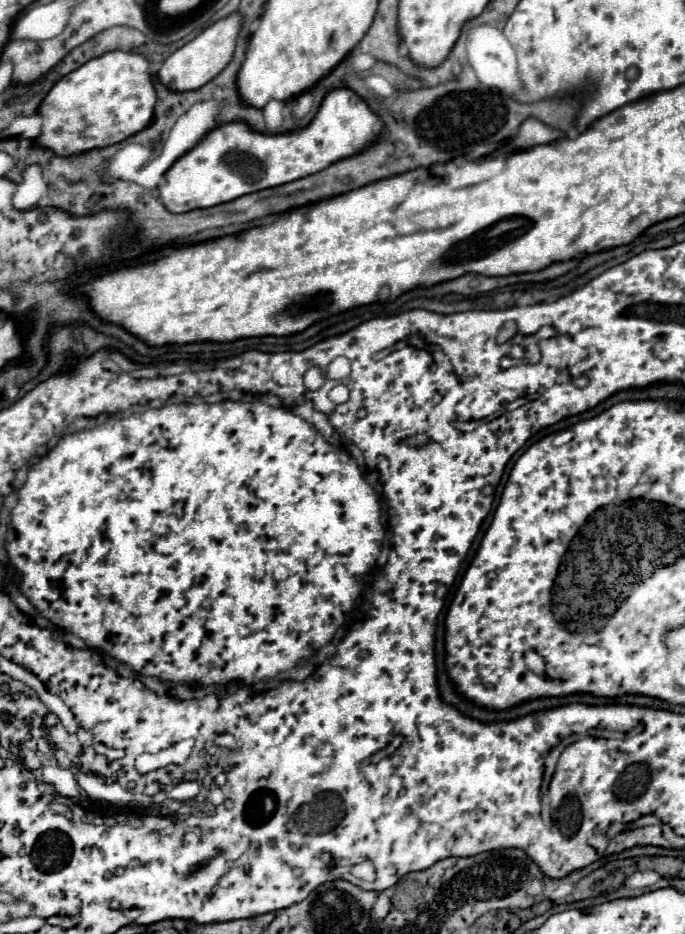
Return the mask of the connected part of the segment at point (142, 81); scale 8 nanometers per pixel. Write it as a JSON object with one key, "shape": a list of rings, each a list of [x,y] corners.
{"shape":[[[106,52],[56,82],[40,106],[42,134],[36,144],[58,156],[70,156],[122,142],[150,124],[154,104],[150,60],[136,52]]]}

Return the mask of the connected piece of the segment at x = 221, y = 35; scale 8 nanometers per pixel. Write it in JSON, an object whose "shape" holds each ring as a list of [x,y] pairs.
{"shape":[[[232,12],[230,16],[220,18],[212,26],[204,28],[194,40],[190,40],[188,44],[178,48],[172,56],[168,56],[164,60],[162,68],[158,70],[160,82],[164,86],[168,86],[170,90],[176,90],[176,92],[196,90],[196,88],[204,86],[206,82],[210,82],[232,60],[232,54],[236,48],[236,38],[238,38],[238,32],[242,28],[242,22],[244,22],[244,16],[240,12]]]}

